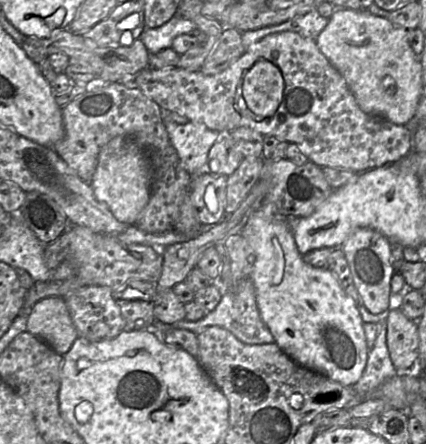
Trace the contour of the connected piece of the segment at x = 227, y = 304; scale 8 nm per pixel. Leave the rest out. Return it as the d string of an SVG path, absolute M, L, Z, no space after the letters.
M245 277L238 281L233 287L226 287L222 290L222 298L214 310L207 313L206 316L197 321L187 319L178 321L174 324L164 324L155 321L152 330L157 333L163 333L170 328L179 328L190 330L196 335L211 326L219 326L230 331L242 343L255 345L273 343L274 337L268 327L264 324L258 310L255 288L250 277Z

